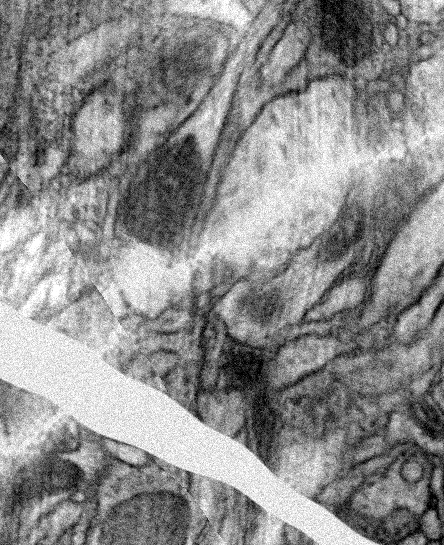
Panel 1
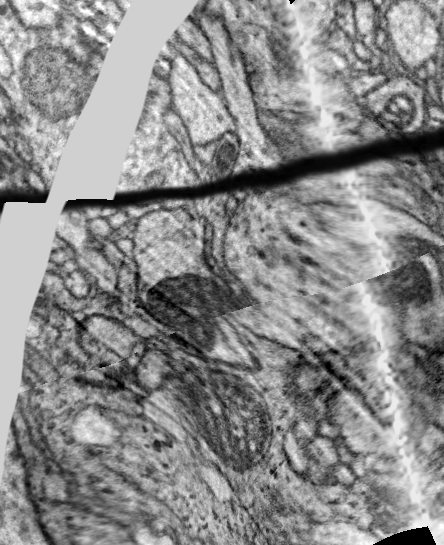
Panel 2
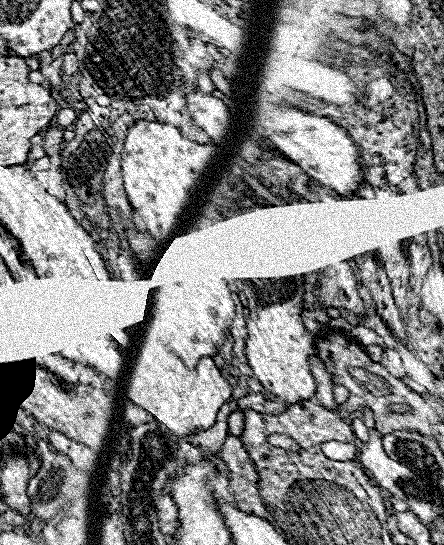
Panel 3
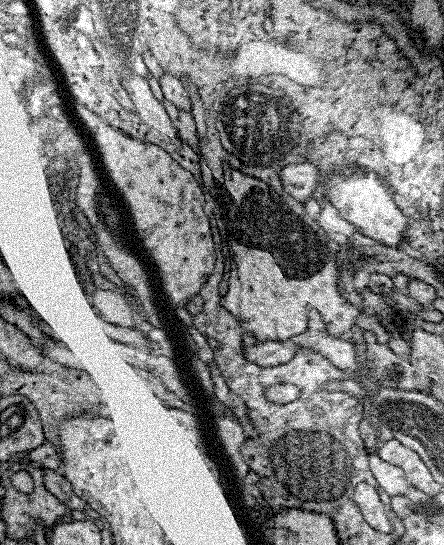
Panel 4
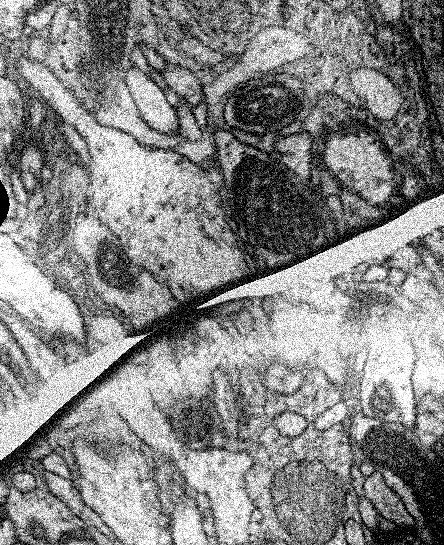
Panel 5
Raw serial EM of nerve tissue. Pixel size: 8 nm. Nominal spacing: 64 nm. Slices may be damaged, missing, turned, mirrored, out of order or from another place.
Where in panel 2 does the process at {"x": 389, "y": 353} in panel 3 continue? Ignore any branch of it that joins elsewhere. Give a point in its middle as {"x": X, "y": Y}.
{"x": 77, "y": 282}

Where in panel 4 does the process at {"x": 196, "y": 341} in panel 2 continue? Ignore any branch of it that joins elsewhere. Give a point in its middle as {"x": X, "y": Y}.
{"x": 264, "y": 292}

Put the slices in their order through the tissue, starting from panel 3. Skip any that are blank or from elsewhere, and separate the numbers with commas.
3, 1, 5, 4, 2

